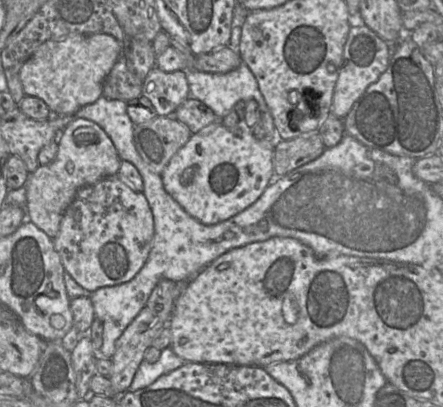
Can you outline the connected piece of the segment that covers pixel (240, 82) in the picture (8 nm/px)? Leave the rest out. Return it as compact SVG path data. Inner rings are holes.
M243 61L237 69L225 74L205 73L194 69L182 71L187 76L189 97L203 102L219 119L233 111L235 104L241 100L253 99L262 113L269 111L256 78Z

